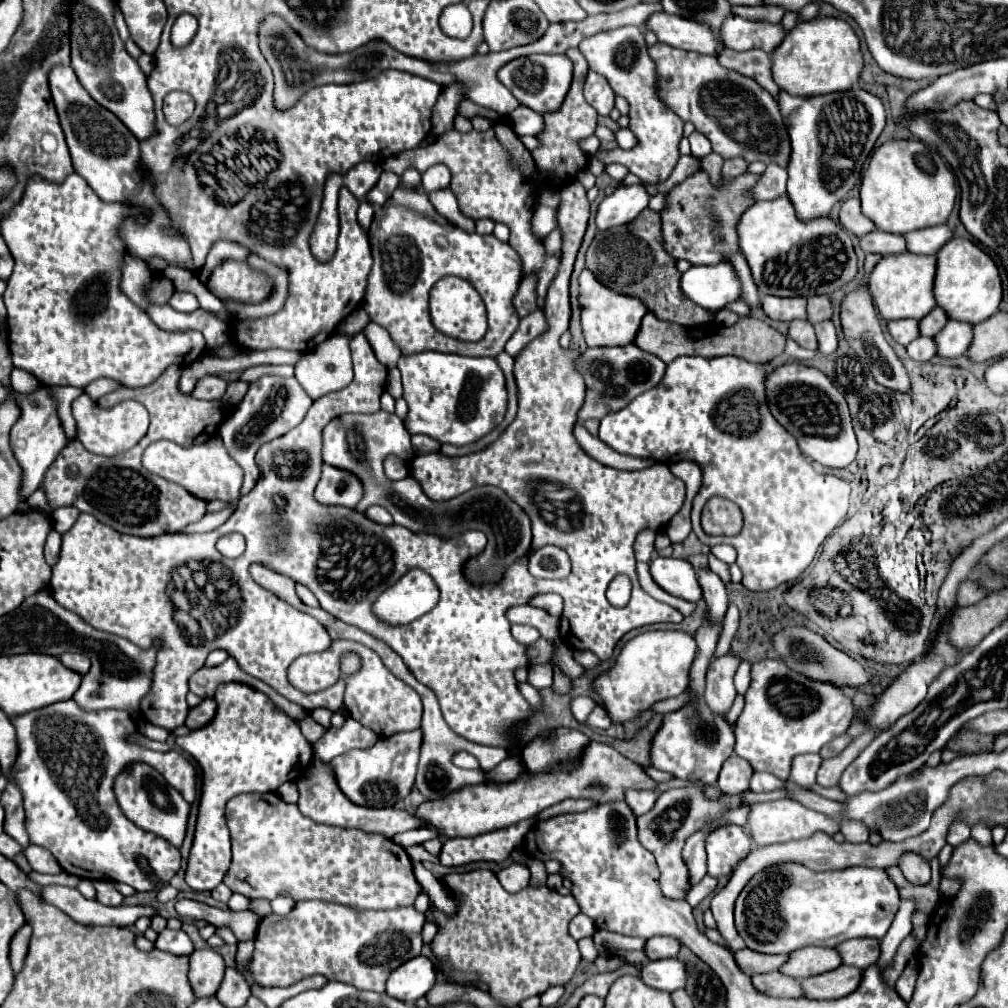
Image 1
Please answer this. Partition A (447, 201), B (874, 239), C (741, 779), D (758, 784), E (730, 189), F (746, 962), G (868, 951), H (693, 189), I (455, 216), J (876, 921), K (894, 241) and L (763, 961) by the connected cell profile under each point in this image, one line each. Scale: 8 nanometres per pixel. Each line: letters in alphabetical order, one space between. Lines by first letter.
A I
B K
C
D
E H
F L
G
J

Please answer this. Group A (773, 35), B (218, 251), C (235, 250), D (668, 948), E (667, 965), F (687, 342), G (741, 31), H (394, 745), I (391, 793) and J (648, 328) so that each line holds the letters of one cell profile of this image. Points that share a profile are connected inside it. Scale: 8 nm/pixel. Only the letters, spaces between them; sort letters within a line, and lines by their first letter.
A G
B C
D
E
F J
H I

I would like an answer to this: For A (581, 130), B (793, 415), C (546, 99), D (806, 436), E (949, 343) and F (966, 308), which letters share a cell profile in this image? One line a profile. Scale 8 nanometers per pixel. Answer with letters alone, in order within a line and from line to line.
A
B D
C
E
F

